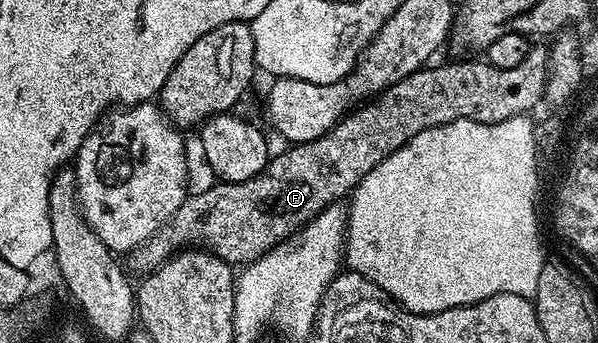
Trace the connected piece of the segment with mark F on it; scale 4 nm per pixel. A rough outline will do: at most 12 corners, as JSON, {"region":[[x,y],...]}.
{"region":[[549,57],[426,65],[253,179],[183,205],[128,270],[196,247],[251,264],[411,137],[507,121]]}

